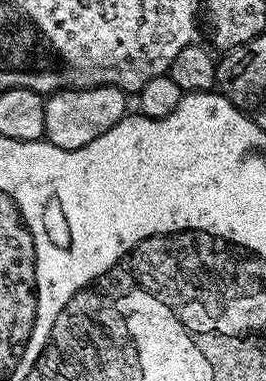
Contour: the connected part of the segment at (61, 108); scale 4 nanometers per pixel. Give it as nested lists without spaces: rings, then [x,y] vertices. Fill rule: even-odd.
[[[90,87],[48,94],[45,99],[45,129],[43,130],[46,142],[57,145],[61,149],[76,151],[89,145],[89,141],[97,141],[101,133],[113,129],[113,125],[117,125],[117,121],[121,121],[127,114],[126,95],[126,91],[116,87]]]

